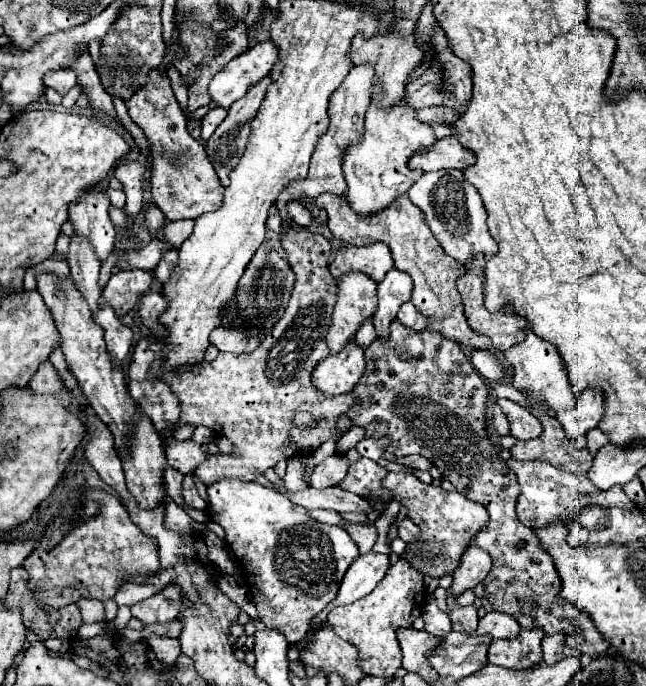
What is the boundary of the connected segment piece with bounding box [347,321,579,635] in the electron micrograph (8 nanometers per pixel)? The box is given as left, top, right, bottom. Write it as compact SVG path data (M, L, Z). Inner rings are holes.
M399 321L391 323L391 335L387 341L373 341L365 349L365 361L367 369L361 377L361 381L353 389L353 397L359 405L351 407L347 411L347 417L353 425L365 429L365 437L389 437L387 451L405 457L409 453L419 453L431 461L433 467L437 467L449 483L455 485L459 493L463 493L467 499L485 505L489 513L487 527L475 537L475 545L483 551L487 551L493 559L493 569L483 581L485 593L489 601L493 603L493 609L507 611L509 615L515 615L519 619L521 629L545 629L547 635L565 633L573 635L579 631L579 611L575 605L565 603L559 597L561 591L561 579L555 571L555 565L551 557L539 547L539 539L535 533L519 523L515 513L515 503L519 497L519 483L515 479L515 473L507 467L505 461L501 461L501 445L491 441L487 433L487 389L483 383L483 377L475 371L471 361L465 357L461 347L453 343L451 339L445 339L443 335L435 331L421 331L415 333L407 327L403 327ZM401 353L409 353L409 361L401 361Z

